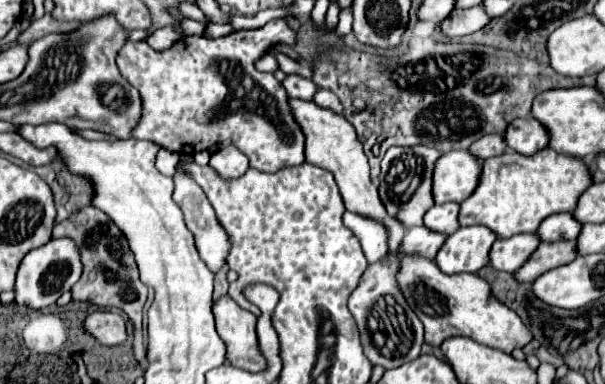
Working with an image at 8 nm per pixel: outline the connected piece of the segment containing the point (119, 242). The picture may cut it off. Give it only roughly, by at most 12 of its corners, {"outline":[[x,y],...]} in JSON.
{"outline":[[86,206],[54,226],[76,240],[84,274],[72,300],[120,308],[146,366],[148,288],[122,230]]}

